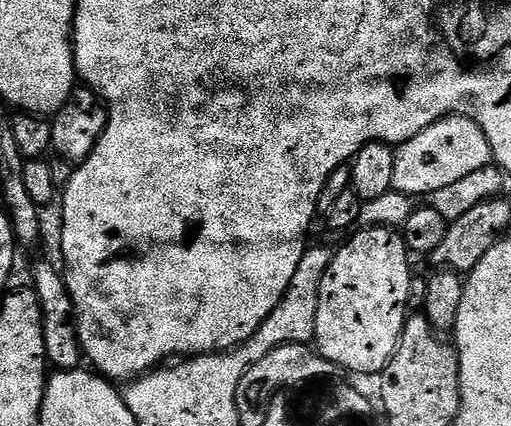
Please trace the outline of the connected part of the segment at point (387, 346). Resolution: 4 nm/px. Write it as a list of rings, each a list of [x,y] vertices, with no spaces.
[[[365,227],[357,230],[340,248],[335,248],[330,269],[322,277],[318,297],[315,350],[327,359],[333,368],[353,371],[356,375],[379,376],[394,357],[404,320],[409,314],[408,298],[412,295],[412,267],[408,264],[410,252],[403,234],[391,227]]]

